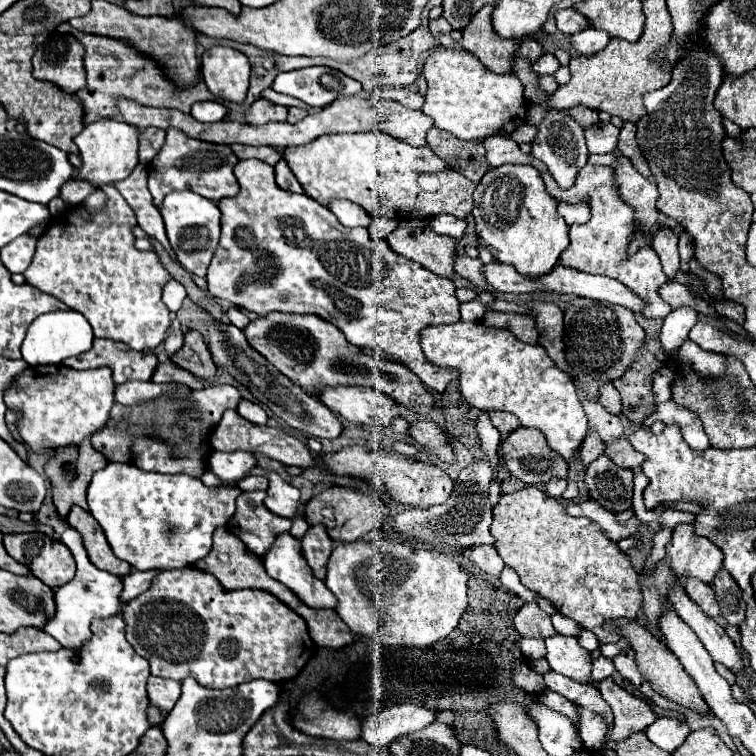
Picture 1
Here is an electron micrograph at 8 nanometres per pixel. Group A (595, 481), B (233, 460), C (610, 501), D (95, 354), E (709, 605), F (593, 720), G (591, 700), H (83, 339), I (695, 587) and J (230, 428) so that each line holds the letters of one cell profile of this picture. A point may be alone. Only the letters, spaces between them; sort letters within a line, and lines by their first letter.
A C
B
D
E I
F
G
H
J

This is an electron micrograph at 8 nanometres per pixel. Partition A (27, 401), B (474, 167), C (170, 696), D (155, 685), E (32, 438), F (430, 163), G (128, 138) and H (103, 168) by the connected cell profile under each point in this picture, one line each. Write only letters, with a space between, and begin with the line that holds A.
A E
B
C D
F
G H

